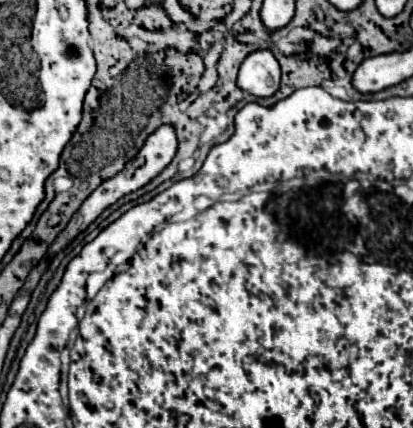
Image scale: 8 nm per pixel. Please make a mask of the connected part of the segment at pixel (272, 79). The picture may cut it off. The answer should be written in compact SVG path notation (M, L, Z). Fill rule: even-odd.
M270 51L250 53L238 71L236 85L254 97L270 97L280 87L280 65Z

